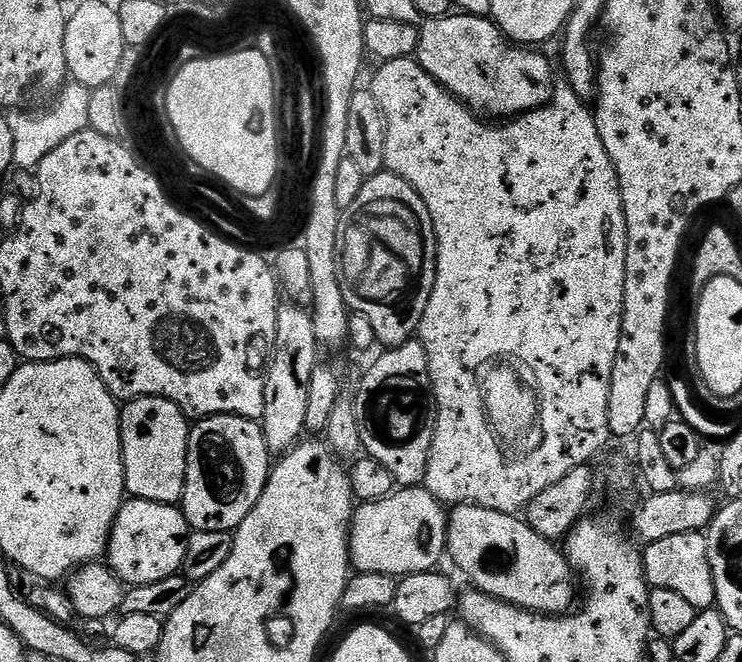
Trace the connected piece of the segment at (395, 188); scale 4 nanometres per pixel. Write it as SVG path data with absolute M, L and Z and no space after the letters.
M387 170L379 172L376 176L367 177L362 186L362 194L358 194L358 198L354 198L354 202L350 202L350 206L343 209L338 226L338 250L336 252L340 255L342 298L346 298L348 307L353 313L360 313L366 318L366 321L370 322L374 328L377 345L383 346L385 349L397 348L405 344L406 341L413 339L417 335L422 322L422 314L430 302L430 294L434 290L434 282L436 281L436 235L434 234L434 226L430 218L430 210L426 210L426 202L422 202L422 198L414 190L414 186L410 186L410 182L398 178L394 173Z

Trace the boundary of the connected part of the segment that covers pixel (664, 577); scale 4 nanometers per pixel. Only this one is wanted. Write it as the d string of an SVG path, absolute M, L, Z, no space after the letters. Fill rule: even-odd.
M703 531L671 534L670 538L649 543L643 549L644 578L652 588L674 590L697 610L716 607L714 574L710 570L708 538Z

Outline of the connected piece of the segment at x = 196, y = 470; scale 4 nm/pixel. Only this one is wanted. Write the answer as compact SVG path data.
M205 416L191 425L182 511L195 531L232 532L262 498L270 471L264 429L241 416Z

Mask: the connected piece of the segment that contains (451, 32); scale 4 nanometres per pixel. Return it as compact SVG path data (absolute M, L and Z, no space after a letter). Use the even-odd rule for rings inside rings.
M449 14L423 21L414 59L473 113L484 118L515 118L533 112L552 98L552 68L540 52L509 42L487 16Z

